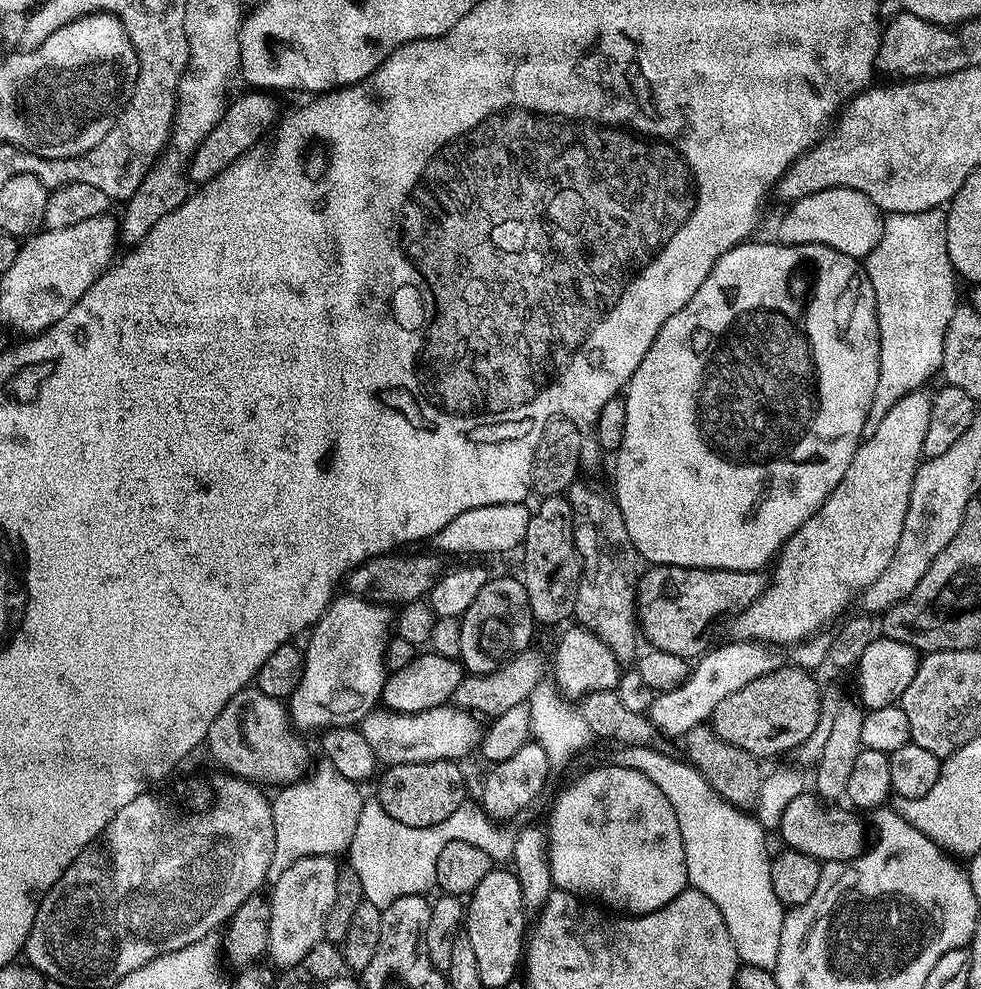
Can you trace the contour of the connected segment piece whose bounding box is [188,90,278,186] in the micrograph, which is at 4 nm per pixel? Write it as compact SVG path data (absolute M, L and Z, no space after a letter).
M248 90L245 96L240 96L231 101L222 114L222 122L206 134L206 142L198 146L194 158L188 167L188 179L193 185L205 184L208 180L213 180L219 172L226 170L237 158L249 152L260 140L268 135L270 129L277 123L275 95L264 90Z

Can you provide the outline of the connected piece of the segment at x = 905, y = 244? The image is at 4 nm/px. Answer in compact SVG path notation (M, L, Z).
M943 207L931 208L930 210L922 210L921 212L889 212L884 216L884 225L882 226L882 238L878 238L878 246L874 246L874 250L863 261L864 273L870 278L870 286L874 286L874 298L876 299L876 313L878 314L878 334L880 335L880 361L878 362L878 386L874 386L874 402L870 402L870 414L866 418L866 426L862 426L862 437L871 438L873 434L878 431L878 425L882 423L882 418L886 418L886 414L890 414L890 410L894 410L894 406L902 398L906 398L906 394L915 392L925 387L924 383L931 378L932 375L937 375L940 372L942 366L942 350L944 349L944 335L948 329L948 323L950 318L954 318L956 309L958 307L958 301L956 301L956 283L958 283L958 277L956 275L955 268L952 267L950 262L950 254L948 253L948 247L946 246L946 222L948 221L947 211Z

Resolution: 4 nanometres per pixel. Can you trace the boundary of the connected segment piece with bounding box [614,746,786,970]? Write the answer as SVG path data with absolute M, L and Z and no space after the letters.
M634 746L633 748L621 747L614 763L626 766L630 770L638 770L666 794L670 806L674 806L674 814L678 818L678 830L682 830L682 846L686 850L686 870L688 883L697 888L722 914L726 926L730 930L730 938L734 938L734 946L738 950L741 961L752 968L775 969L778 962L778 946L782 942L782 926L786 915L785 905L781 904L774 894L772 885L772 860L768 846L764 842L764 828L748 816L747 811L736 808L726 802L709 785L708 780L698 769L683 759L674 760L662 752L655 752L655 747Z

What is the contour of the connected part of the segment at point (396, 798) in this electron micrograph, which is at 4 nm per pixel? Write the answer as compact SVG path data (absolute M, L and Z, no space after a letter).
M455 760L394 764L385 767L383 771L379 773L380 805L382 810L386 810L386 814L390 814L390 818L398 818L402 826L434 826L450 818L450 814L454 814L454 810L458 810L458 806L462 806L466 798L466 783L460 765Z

